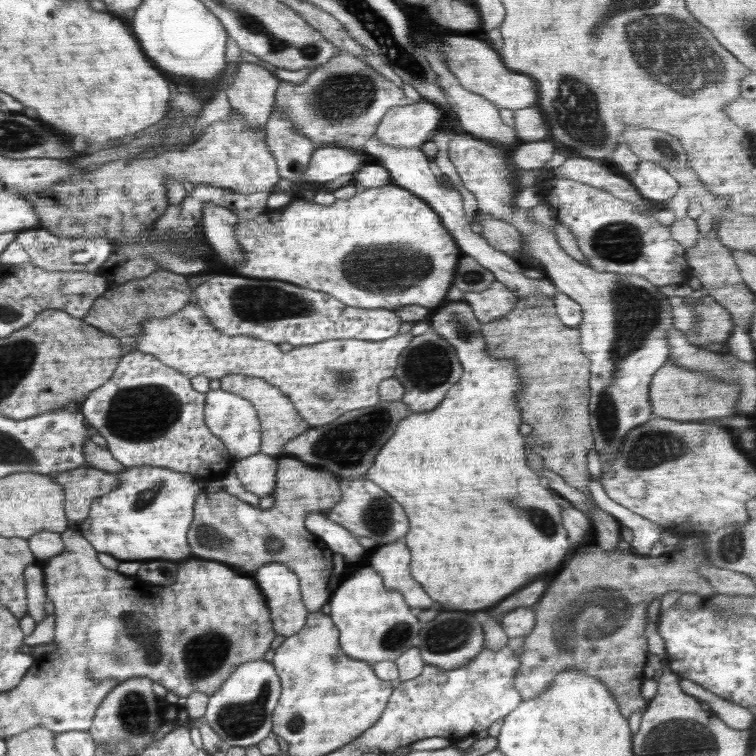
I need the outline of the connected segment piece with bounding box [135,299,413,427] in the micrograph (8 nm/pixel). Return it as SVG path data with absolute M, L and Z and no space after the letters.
M194 302L185 304L178 312L163 319L150 317L141 322L141 329L135 336L135 348L138 351L153 354L164 364L183 372L186 376L204 375L209 379L220 380L226 373L242 373L249 377L258 377L277 386L294 405L299 415L310 427L324 426L350 411L368 408L380 402L379 384L395 373L400 353L413 339L411 331L398 333L386 340L340 339L325 340L321 343L295 346L288 352L282 352L277 344L260 340L248 335L230 336L221 333L204 314L200 305Z

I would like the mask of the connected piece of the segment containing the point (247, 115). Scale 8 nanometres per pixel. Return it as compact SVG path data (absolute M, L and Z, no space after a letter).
M242 62L226 94L231 108L245 118L247 127L265 130L279 85L280 80L270 70Z

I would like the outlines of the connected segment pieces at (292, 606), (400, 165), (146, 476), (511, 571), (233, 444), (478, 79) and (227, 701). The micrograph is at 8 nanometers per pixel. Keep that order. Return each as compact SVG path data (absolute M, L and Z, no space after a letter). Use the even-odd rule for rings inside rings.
M274 562L258 568L254 579L269 608L276 635L290 637L300 632L309 612L304 606L296 573L288 566Z
M374 132L374 134L370 135L370 138L366 139L364 152L378 159L380 164L388 169L392 184L402 187L410 193L414 193L424 202L429 203L430 208L434 212L437 212L441 218L441 224L453 236L462 255L471 256L484 266L484 268L490 270L495 276L495 280L504 284L504 287L514 293L517 298L534 295L534 293L542 293L542 295L550 299L555 298L554 295L556 295L557 289L551 280L546 277L532 279L525 276L523 271L524 266L520 262L504 254L504 252L496 250L481 234L474 233L470 229L471 223L466 220L466 215L462 208L462 195L456 189L448 189L436 181L436 177L434 177L432 170L428 167L430 161L424 155L420 146L416 146L416 148L390 148L390 146L382 144Z
M157 466L127 467L117 473L118 488L94 500L83 524L77 530L98 554L108 554L118 561L186 560L192 554L187 534L193 522L197 496L204 492L208 481L188 473L174 472Z
M444 300L431 312L429 324L431 330L453 346L462 365L463 375L456 384L452 385L444 400L436 408L428 412L411 412L399 420L395 433L378 451L364 478L375 482L396 502L400 502L412 522L408 534L404 536L408 540L406 546L410 548L412 554L410 576L424 586L424 590L432 600L450 602L450 604L440 604L440 612L432 622L423 624L415 642L426 665L434 665L447 671L466 667L485 648L481 620L480 618L476 620L474 612L470 610L486 612L488 606L494 606L494 602L516 592L528 582L546 576L548 572L556 573L564 566L565 553L570 550L571 543L562 524L563 508L554 500L556 494L540 485L540 476L528 468L524 456L526 436L519 431L523 420L515 397L521 388L517 366L513 360L491 357L481 331L482 323L464 300ZM450 490L492 490L492 492L450 492ZM436 522L448 522L456 526L430 526Z
M222 388L209 390L205 394L203 413L210 432L222 440L234 461L260 453L261 426L252 402Z
M481 34L475 38L468 36L448 36L444 38L444 59L448 65L448 70L454 74L460 86L469 92L485 96L486 100L491 100L500 109L518 110L536 106L539 100L536 92L535 82L532 78L508 70L503 63L501 56L495 51L488 40L478 40L484 38Z
M264 657L241 664L224 681L224 684L214 694L209 696L206 712L203 714L206 723L229 747L257 745L264 738L272 735L273 712L281 693L280 677L276 674L274 665Z

